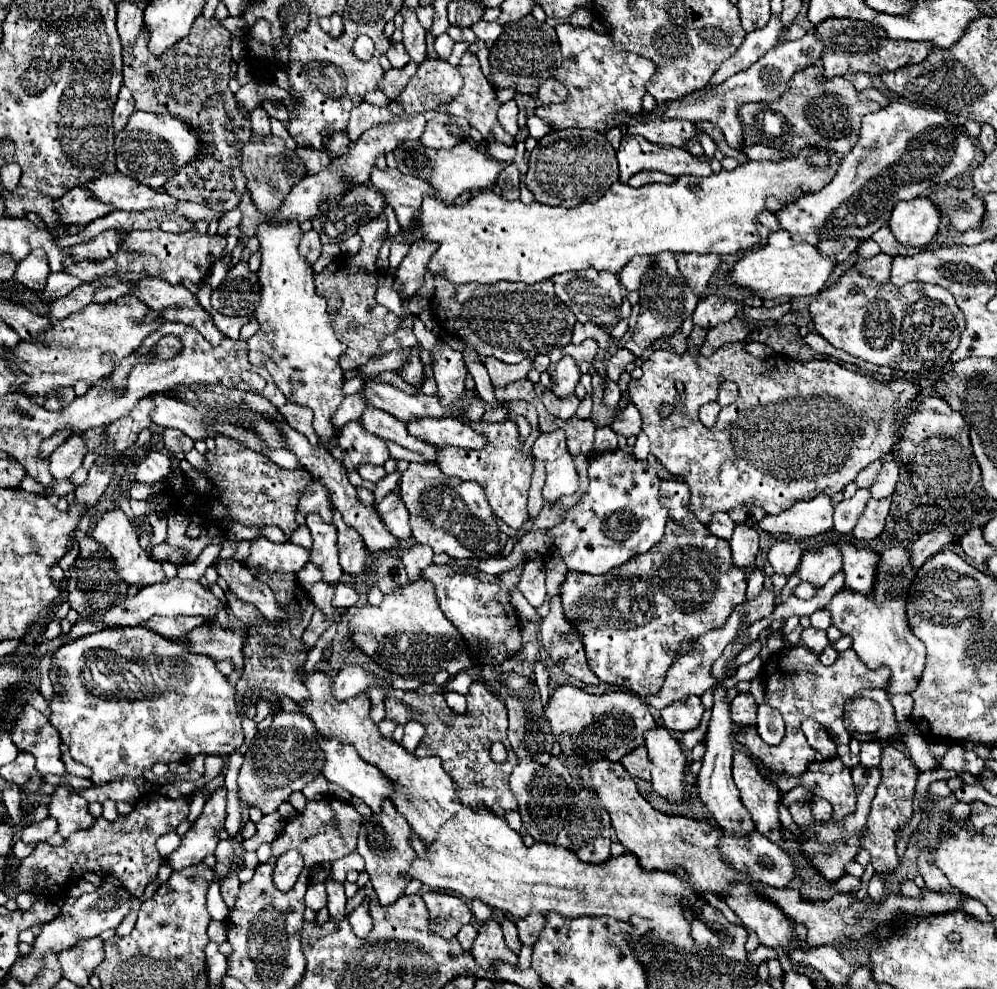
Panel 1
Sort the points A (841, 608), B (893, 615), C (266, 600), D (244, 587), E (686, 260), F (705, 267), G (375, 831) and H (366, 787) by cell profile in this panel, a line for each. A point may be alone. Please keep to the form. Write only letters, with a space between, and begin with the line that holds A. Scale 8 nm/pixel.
A B
C D
E F
G
H

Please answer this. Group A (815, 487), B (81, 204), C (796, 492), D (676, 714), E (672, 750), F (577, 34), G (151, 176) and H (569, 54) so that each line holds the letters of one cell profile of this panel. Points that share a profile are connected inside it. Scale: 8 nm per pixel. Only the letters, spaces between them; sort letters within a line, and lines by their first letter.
A C
B
D
E
F H
G

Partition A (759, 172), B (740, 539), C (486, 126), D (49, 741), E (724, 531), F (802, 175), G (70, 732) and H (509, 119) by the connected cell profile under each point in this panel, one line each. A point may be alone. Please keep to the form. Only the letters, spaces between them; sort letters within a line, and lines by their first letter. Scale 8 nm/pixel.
A F
B
C
D
E
G
H

